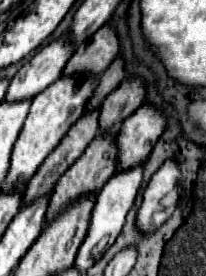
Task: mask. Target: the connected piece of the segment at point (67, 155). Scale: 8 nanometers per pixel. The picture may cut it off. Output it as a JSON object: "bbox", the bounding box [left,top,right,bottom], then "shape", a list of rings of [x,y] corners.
{"bbox":[24,109,100,203],"shape":[[[100,109],[86,111],[84,117],[80,117],[70,131],[62,137],[58,147],[44,159],[40,169],[34,173],[34,177],[28,181],[28,195],[24,195],[24,203],[32,199],[32,195],[40,195],[40,191],[48,191],[48,187],[54,187],[60,175],[84,153],[92,137],[98,135]]]}

